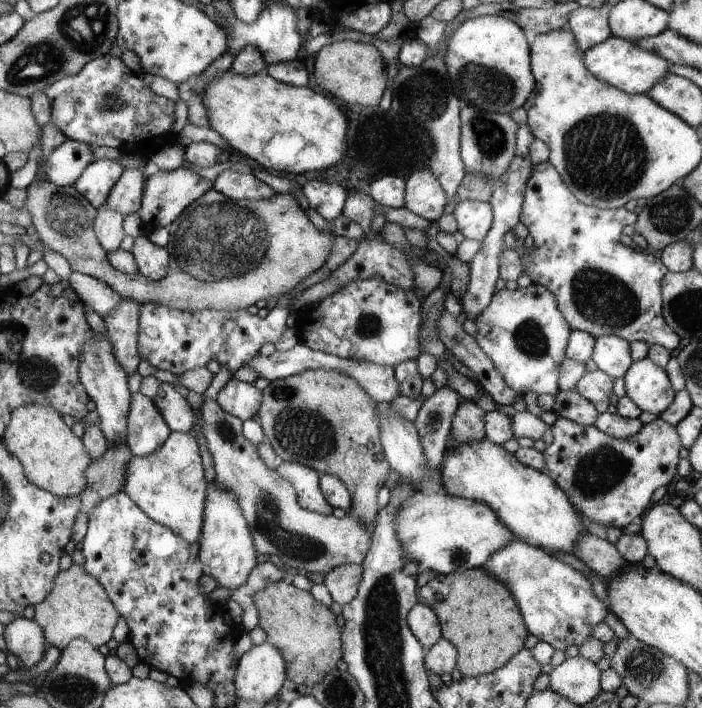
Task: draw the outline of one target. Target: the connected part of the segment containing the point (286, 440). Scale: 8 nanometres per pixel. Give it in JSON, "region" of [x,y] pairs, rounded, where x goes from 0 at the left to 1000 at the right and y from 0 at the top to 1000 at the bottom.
{"region":[[[436,523],[407,534],[389,537],[375,549],[375,571],[369,576],[368,596],[395,641],[395,650],[422,653],[450,662],[457,671],[476,671],[494,685],[503,702],[499,729],[513,729],[519,740],[533,744],[538,732],[538,692],[547,686],[550,669],[557,657],[546,637],[544,600],[540,592],[538,569],[513,544],[506,532],[479,523]]]}

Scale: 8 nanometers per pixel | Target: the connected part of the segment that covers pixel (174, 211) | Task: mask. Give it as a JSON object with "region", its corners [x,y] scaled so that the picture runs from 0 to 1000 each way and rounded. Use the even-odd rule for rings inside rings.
{"region":[[[255,234],[251,240],[242,243],[215,240],[207,264],[202,291],[197,298],[205,326],[212,329],[221,322],[236,321],[244,314],[248,314],[271,288],[288,280],[296,268],[302,268],[302,257],[288,251],[269,236]]]}

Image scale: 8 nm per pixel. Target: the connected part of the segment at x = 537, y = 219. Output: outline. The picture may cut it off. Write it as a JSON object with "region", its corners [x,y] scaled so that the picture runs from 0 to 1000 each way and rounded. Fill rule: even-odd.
{"region":[[[781,227],[759,233],[739,308],[754,325],[752,339],[758,350],[755,367],[745,383],[758,400],[775,403],[775,407],[791,415],[815,468],[835,468],[849,477],[879,475],[896,484],[920,483],[944,489],[962,499],[973,482],[944,446],[943,398],[953,383],[950,374],[937,362],[920,359],[905,346],[896,349],[883,342],[886,329],[897,325],[907,308],[909,298],[895,298],[892,292],[855,295],[826,285]]]}

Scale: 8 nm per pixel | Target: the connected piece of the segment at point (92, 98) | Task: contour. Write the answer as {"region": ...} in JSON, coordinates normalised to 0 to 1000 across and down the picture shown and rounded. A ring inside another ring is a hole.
{"region":[[[154,75],[130,85],[108,107],[97,107],[83,113],[61,127],[74,148],[73,172],[85,184],[91,196],[120,201],[130,206],[157,206],[172,215],[185,215],[194,220],[215,222],[248,198],[248,175],[251,144],[225,133],[217,133],[214,124],[202,119],[202,113],[177,93],[174,82]]]}

